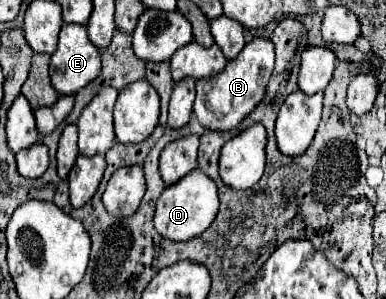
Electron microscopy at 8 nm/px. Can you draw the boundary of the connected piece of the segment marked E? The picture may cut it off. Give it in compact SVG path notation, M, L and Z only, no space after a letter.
M63 24L59 32L59 46L57 52L51 56L51 66L49 66L49 76L53 88L61 96L71 96L89 82L93 82L101 72L101 54L99 50L89 42L87 30L81 24Z

